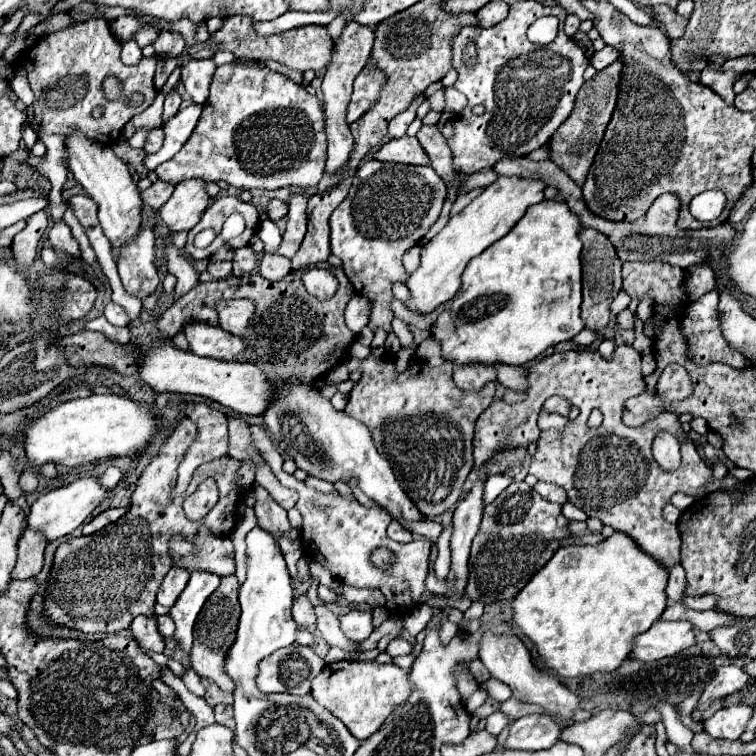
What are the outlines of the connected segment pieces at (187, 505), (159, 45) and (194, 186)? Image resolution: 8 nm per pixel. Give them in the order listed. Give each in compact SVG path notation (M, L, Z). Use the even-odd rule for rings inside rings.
M210 477L200 483L200 487L184 501L184 513L190 521L200 521L208 515L208 511L218 503L218 485Z
M162 31L158 35L158 39L154 41L154 51L158 57L178 57L184 51L184 39L180 33L172 33L172 31Z
M188 179L174 187L172 197L160 209L162 221L172 231L190 231L210 205L204 179Z

